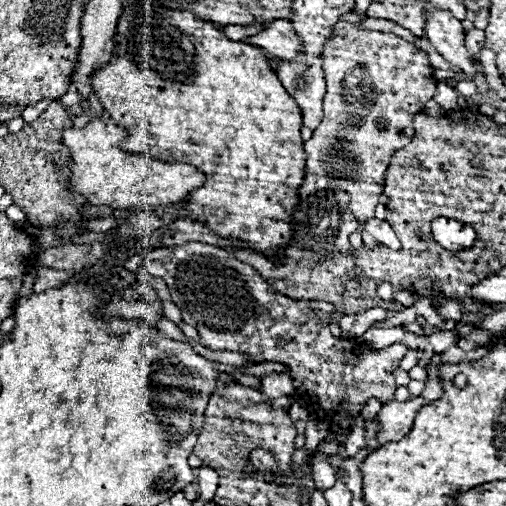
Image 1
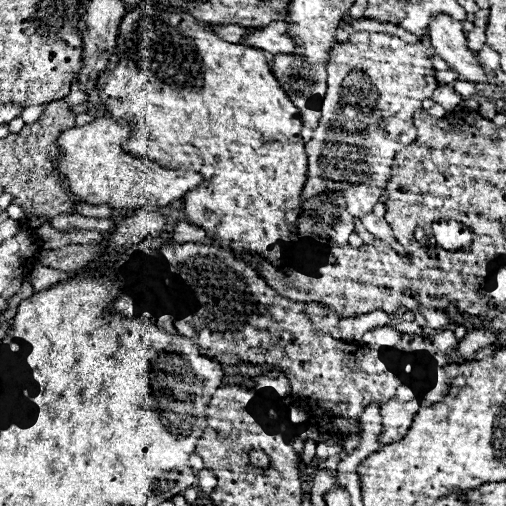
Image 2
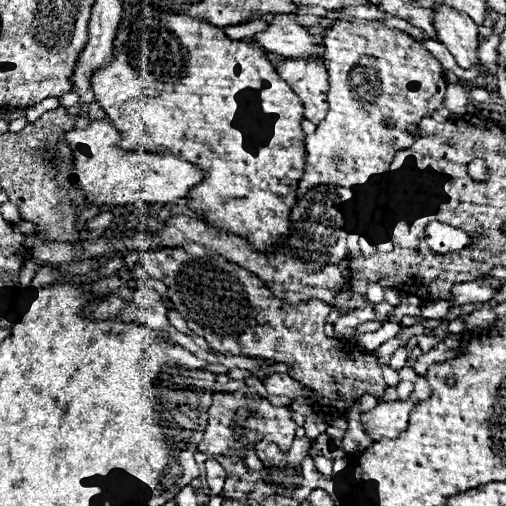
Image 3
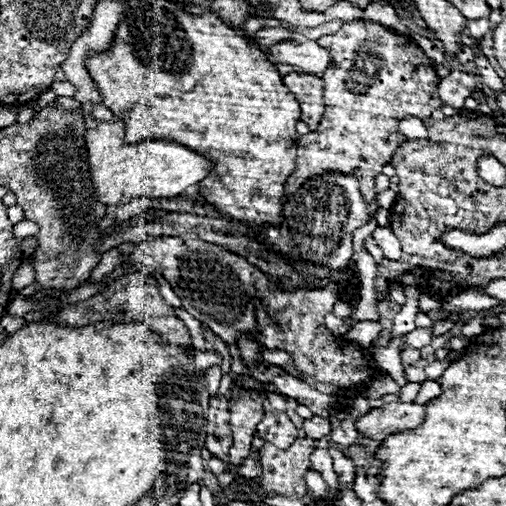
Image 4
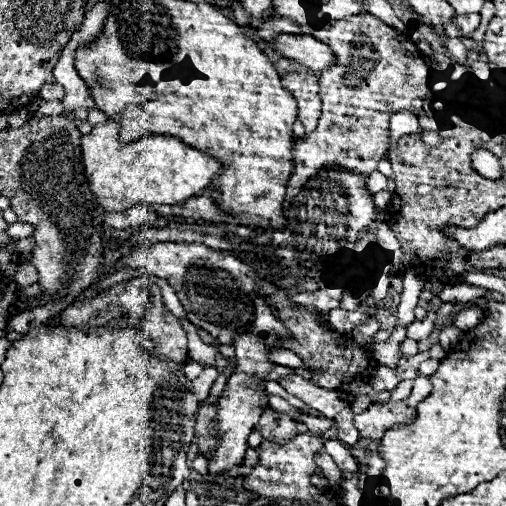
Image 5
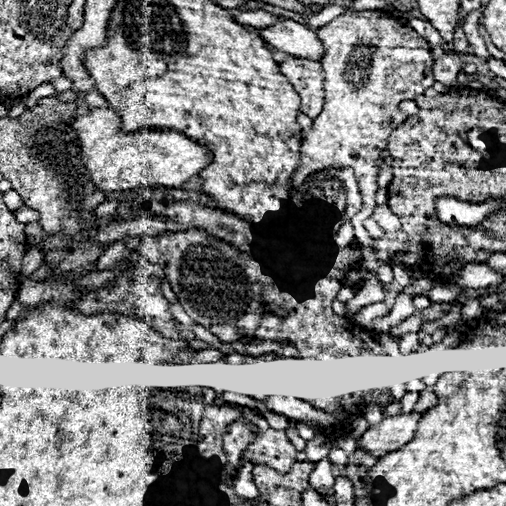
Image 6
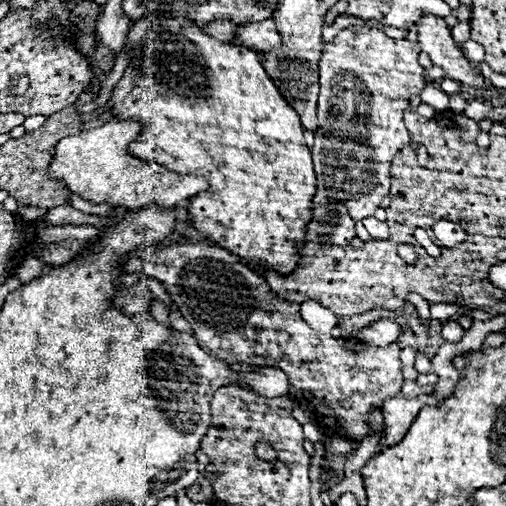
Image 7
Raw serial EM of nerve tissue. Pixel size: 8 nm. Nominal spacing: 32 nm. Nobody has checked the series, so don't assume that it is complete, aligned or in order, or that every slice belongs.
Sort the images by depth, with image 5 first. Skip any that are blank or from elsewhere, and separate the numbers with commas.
5, 4, 6, 3, 1, 2, 7

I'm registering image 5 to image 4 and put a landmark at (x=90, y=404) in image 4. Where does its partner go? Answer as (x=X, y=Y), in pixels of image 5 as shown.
(x=91, y=408)

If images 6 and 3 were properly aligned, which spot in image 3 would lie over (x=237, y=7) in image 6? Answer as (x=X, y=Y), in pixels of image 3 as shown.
(x=233, y=20)

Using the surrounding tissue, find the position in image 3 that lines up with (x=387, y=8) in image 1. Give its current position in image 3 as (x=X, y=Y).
(x=399, y=9)

